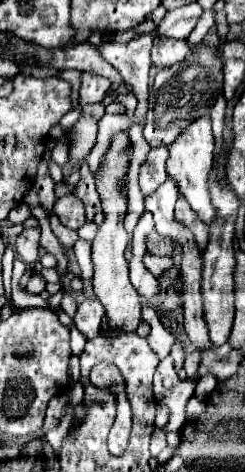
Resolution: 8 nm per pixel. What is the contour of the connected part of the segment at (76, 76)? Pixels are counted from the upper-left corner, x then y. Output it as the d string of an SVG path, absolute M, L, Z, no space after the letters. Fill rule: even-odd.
M62 71L60 75L62 79L66 79L72 85L72 105L75 107L78 103L78 96L80 91L80 81L82 81L82 71Z

